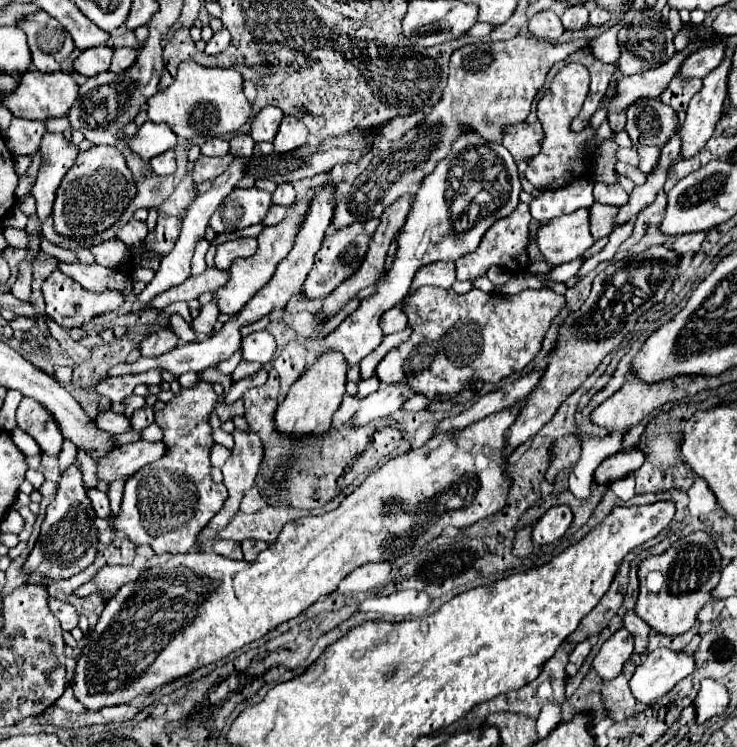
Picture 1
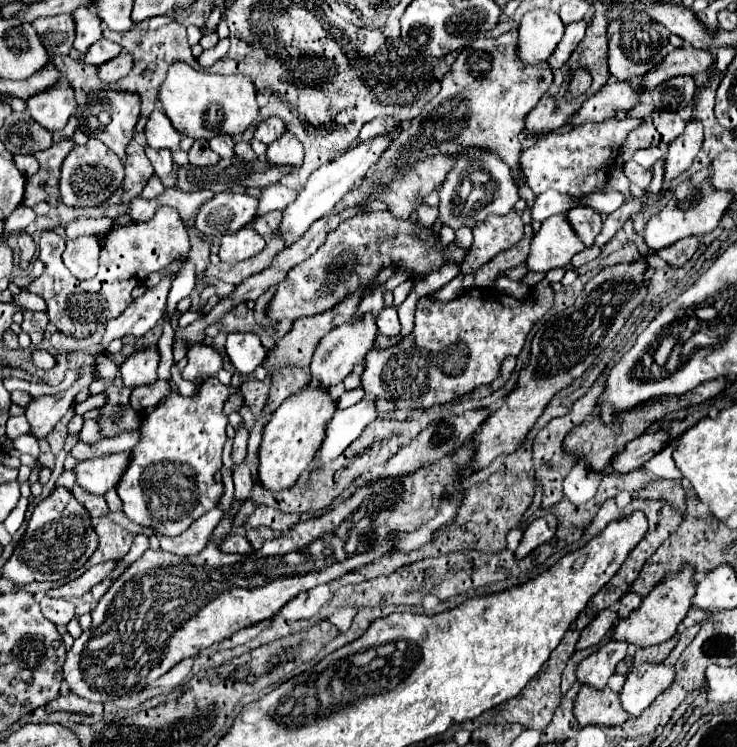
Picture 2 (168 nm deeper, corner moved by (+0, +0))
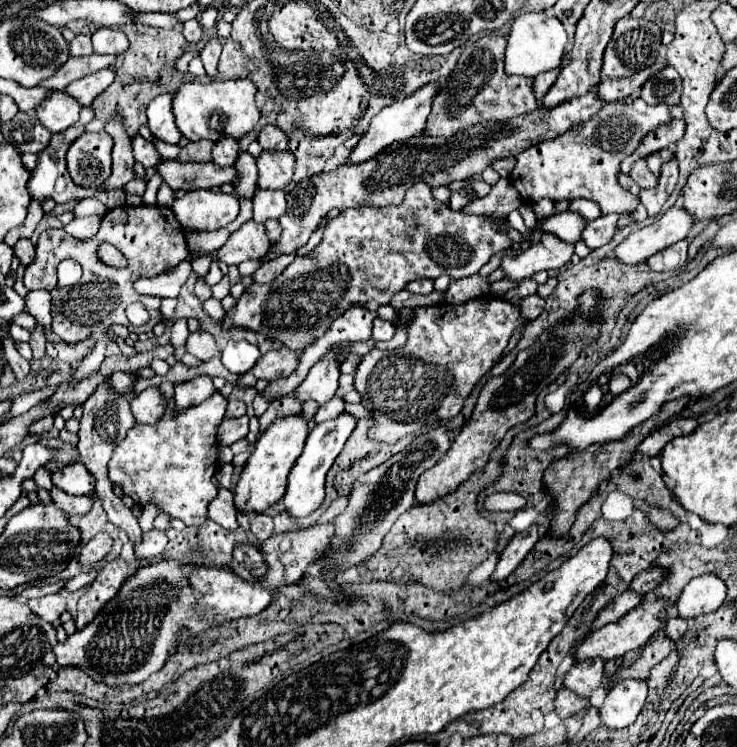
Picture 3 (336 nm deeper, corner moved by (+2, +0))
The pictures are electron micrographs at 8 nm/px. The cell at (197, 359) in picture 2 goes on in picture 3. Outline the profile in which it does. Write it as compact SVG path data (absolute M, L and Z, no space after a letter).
M196 375L190 381L178 383L176 385L176 393L174 393L176 407L184 409L184 407L198 405L204 399L208 399L212 395L212 391L214 391L214 383L212 383L210 375Z

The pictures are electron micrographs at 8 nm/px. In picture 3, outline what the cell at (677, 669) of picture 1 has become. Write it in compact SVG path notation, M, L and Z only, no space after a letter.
M624 679L616 683L600 709L600 719L610 729L624 729L636 721L648 695L648 685L644 679Z

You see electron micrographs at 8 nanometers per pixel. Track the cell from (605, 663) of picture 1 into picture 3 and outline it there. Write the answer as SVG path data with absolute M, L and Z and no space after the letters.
M594 657L582 663L574 663L564 679L564 687L580 697L590 697L604 681L604 659Z

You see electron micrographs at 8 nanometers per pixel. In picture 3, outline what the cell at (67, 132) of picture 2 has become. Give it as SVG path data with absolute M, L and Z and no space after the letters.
M100 69L88 77L74 81L72 85L66 87L66 91L80 103L80 107L90 107L94 97L102 93L108 85L112 85L114 77L116 77L116 69Z

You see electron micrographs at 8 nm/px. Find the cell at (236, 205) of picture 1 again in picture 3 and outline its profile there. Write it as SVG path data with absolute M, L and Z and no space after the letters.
M192 191L176 199L172 211L184 229L216 231L238 217L240 205L236 195L222 191Z

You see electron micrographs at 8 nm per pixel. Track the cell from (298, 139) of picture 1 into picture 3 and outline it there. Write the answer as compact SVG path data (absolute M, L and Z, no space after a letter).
M262 151L258 161L258 187L262 189L284 189L296 167L294 153L288 151Z

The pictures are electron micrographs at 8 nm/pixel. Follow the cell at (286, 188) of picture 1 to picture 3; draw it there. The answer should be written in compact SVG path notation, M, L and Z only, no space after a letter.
M256 189L252 203L254 203L252 219L256 223L266 223L268 219L280 219L286 213L286 193L284 191Z

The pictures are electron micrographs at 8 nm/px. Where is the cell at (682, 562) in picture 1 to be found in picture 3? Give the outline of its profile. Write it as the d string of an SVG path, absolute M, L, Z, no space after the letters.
M644 601L636 605L636 609L626 613L620 621L592 631L590 637L576 649L576 661L586 661L592 657L604 657L608 661L608 659L624 657L628 651L634 651L638 647L644 647L650 641L650 637L662 629L664 623L660 621L660 617L666 615L668 607L670 607L670 601Z

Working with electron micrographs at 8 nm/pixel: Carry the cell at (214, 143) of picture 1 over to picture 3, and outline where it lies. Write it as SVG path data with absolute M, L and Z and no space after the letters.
M222 137L220 141L214 143L212 155L214 155L214 163L216 165L232 167L236 157L238 157L238 141L232 139L232 137Z

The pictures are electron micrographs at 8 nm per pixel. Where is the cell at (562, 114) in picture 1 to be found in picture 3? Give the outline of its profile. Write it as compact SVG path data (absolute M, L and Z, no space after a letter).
M640 97L630 105L620 101L620 115L614 115L614 127L610 127L610 135L604 135L606 143L576 143L578 135L564 135L552 139L550 143L532 145L516 157L510 181L528 203L536 203L544 197L552 201L584 197L596 201L604 215L630 213L636 209L638 197L618 185L620 161L638 147L644 135L670 119L668 105L648 105Z

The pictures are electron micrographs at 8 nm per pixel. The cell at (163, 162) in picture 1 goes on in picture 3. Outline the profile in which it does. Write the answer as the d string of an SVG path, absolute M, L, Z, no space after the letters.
M140 135L132 137L132 149L134 149L136 161L142 163L146 169L148 169L148 167L156 167L156 165L162 161L162 157L160 157L160 153L156 151L154 143L142 139Z

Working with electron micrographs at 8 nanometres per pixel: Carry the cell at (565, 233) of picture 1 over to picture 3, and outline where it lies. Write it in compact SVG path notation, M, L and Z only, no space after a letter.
M542 235L536 245L528 247L518 257L504 257L502 269L508 279L528 279L536 271L550 271L564 267L574 255L574 245L560 241L554 235Z

